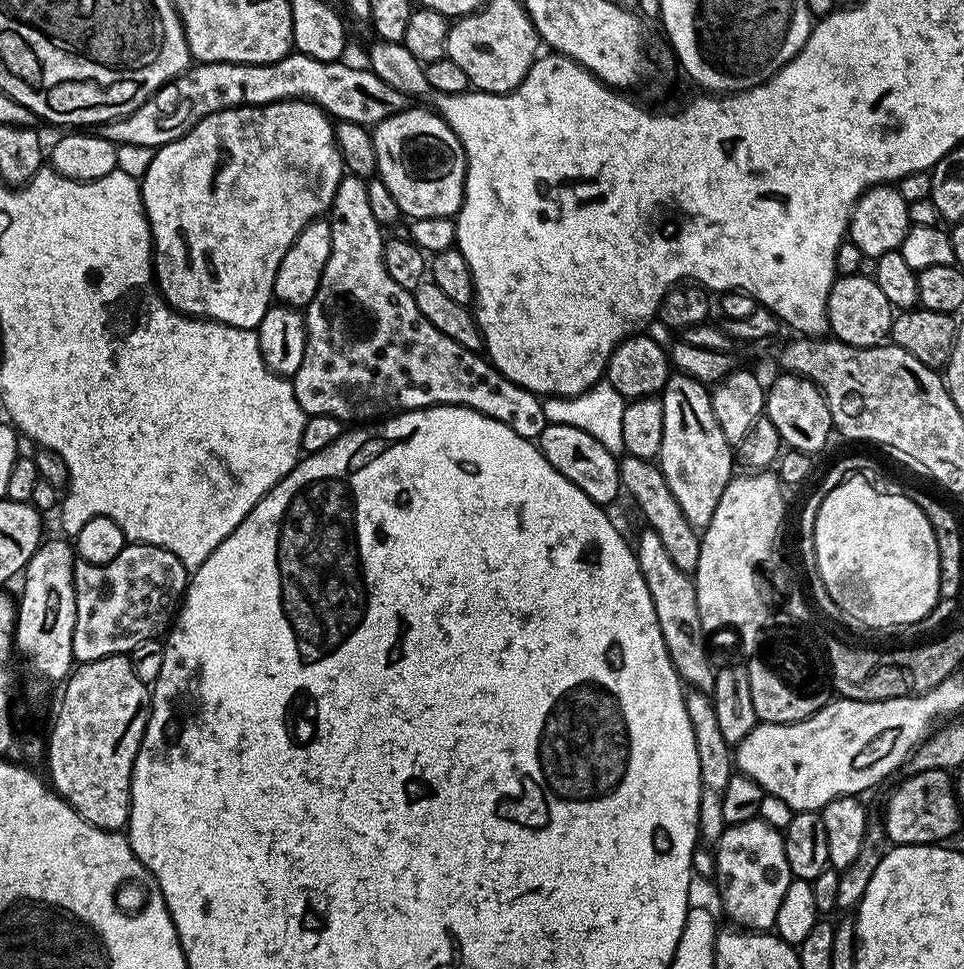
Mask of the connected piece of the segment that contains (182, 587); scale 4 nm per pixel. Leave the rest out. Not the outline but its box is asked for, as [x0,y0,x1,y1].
[72,543,189,664]

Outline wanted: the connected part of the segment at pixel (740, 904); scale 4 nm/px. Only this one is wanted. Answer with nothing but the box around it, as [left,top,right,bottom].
[714,818,793,930]

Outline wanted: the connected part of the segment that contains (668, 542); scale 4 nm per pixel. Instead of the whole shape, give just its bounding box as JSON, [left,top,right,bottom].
[618,454,701,574]

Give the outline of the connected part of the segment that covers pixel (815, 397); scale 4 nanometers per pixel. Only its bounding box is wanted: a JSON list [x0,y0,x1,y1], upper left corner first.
[764,372,834,454]

